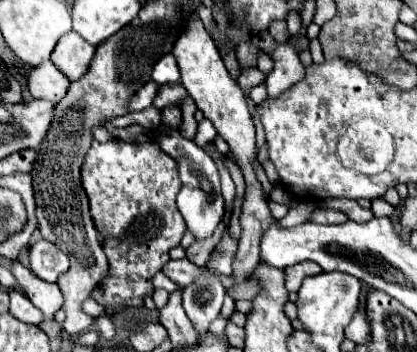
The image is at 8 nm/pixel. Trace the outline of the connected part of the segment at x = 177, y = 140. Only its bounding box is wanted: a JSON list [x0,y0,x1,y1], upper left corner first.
[157,127,223,239]

